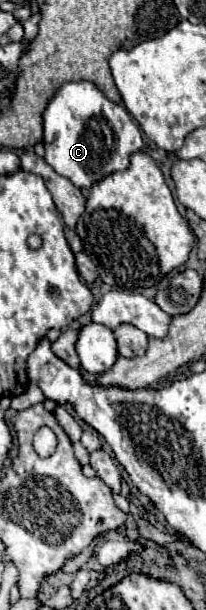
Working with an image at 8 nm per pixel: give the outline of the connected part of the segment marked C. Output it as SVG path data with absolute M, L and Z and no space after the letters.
M93 82L63 84L43 114L43 144L47 164L67 176L77 188L91 188L105 176L125 170L129 156L143 148L141 128L133 122L123 104L107 100Z

